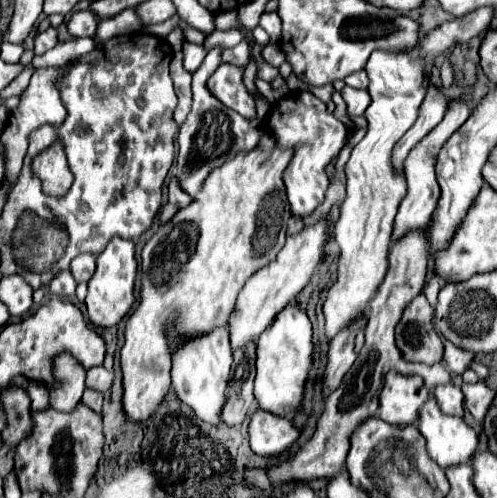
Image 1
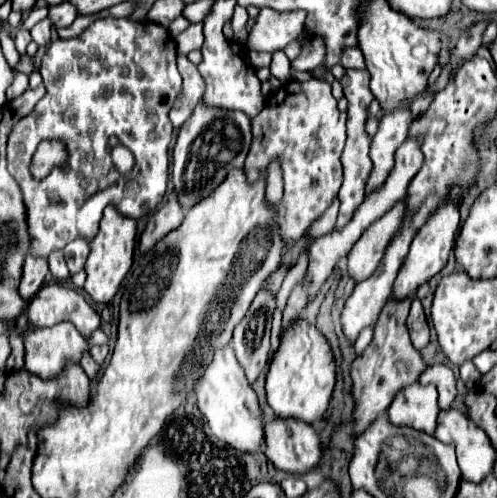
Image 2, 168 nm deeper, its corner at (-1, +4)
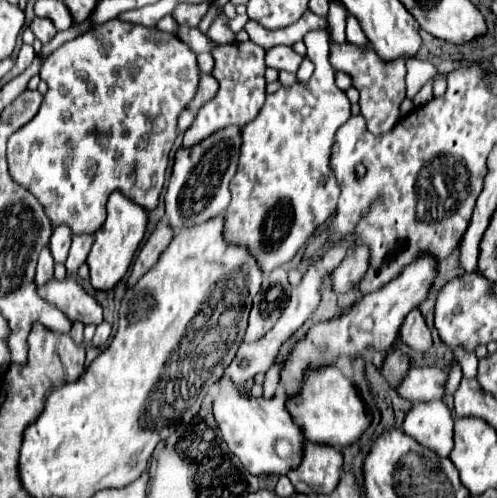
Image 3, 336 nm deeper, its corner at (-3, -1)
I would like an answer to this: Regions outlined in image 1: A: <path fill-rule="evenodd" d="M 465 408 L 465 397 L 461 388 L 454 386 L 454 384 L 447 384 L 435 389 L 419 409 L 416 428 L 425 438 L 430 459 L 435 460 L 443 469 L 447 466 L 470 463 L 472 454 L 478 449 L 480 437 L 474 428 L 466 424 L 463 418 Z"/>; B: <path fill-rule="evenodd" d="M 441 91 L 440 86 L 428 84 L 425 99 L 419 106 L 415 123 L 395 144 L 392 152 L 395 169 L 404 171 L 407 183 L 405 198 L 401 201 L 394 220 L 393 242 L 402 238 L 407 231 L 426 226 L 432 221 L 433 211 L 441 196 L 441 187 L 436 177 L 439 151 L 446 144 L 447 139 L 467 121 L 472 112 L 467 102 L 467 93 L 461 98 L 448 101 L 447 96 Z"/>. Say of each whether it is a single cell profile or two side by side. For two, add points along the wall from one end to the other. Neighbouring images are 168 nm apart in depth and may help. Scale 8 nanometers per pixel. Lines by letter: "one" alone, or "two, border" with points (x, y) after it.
A: two, border (431, 394), (443, 411), (462, 417)
B: two, border (448, 101), (444, 116), (406, 155), (403, 169)

